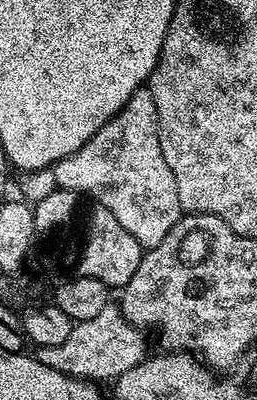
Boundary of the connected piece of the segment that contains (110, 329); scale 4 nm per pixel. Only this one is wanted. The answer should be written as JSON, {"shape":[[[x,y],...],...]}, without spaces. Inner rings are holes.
{"shape":[[[110,305],[102,309],[102,313],[90,317],[90,321],[82,321],[70,329],[70,337],[62,341],[62,345],[50,345],[39,348],[38,358],[42,365],[50,365],[50,369],[58,369],[63,375],[75,375],[78,379],[115,381],[126,369],[134,369],[134,365],[146,358],[148,347],[144,344],[145,332],[127,323],[119,306]]]}

